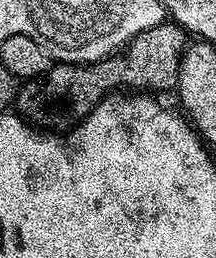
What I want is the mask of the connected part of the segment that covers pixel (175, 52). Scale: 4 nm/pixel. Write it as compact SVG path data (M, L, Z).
M174 21L158 23L153 29L145 29L133 37L126 47L118 53L107 56L96 63L60 63L56 62L42 77L27 81L18 88L17 111L32 124L42 125L47 129L70 129L84 119L90 111L106 96L120 89L134 89L139 93L160 93L176 86L179 78L179 62L189 43L188 32Z

